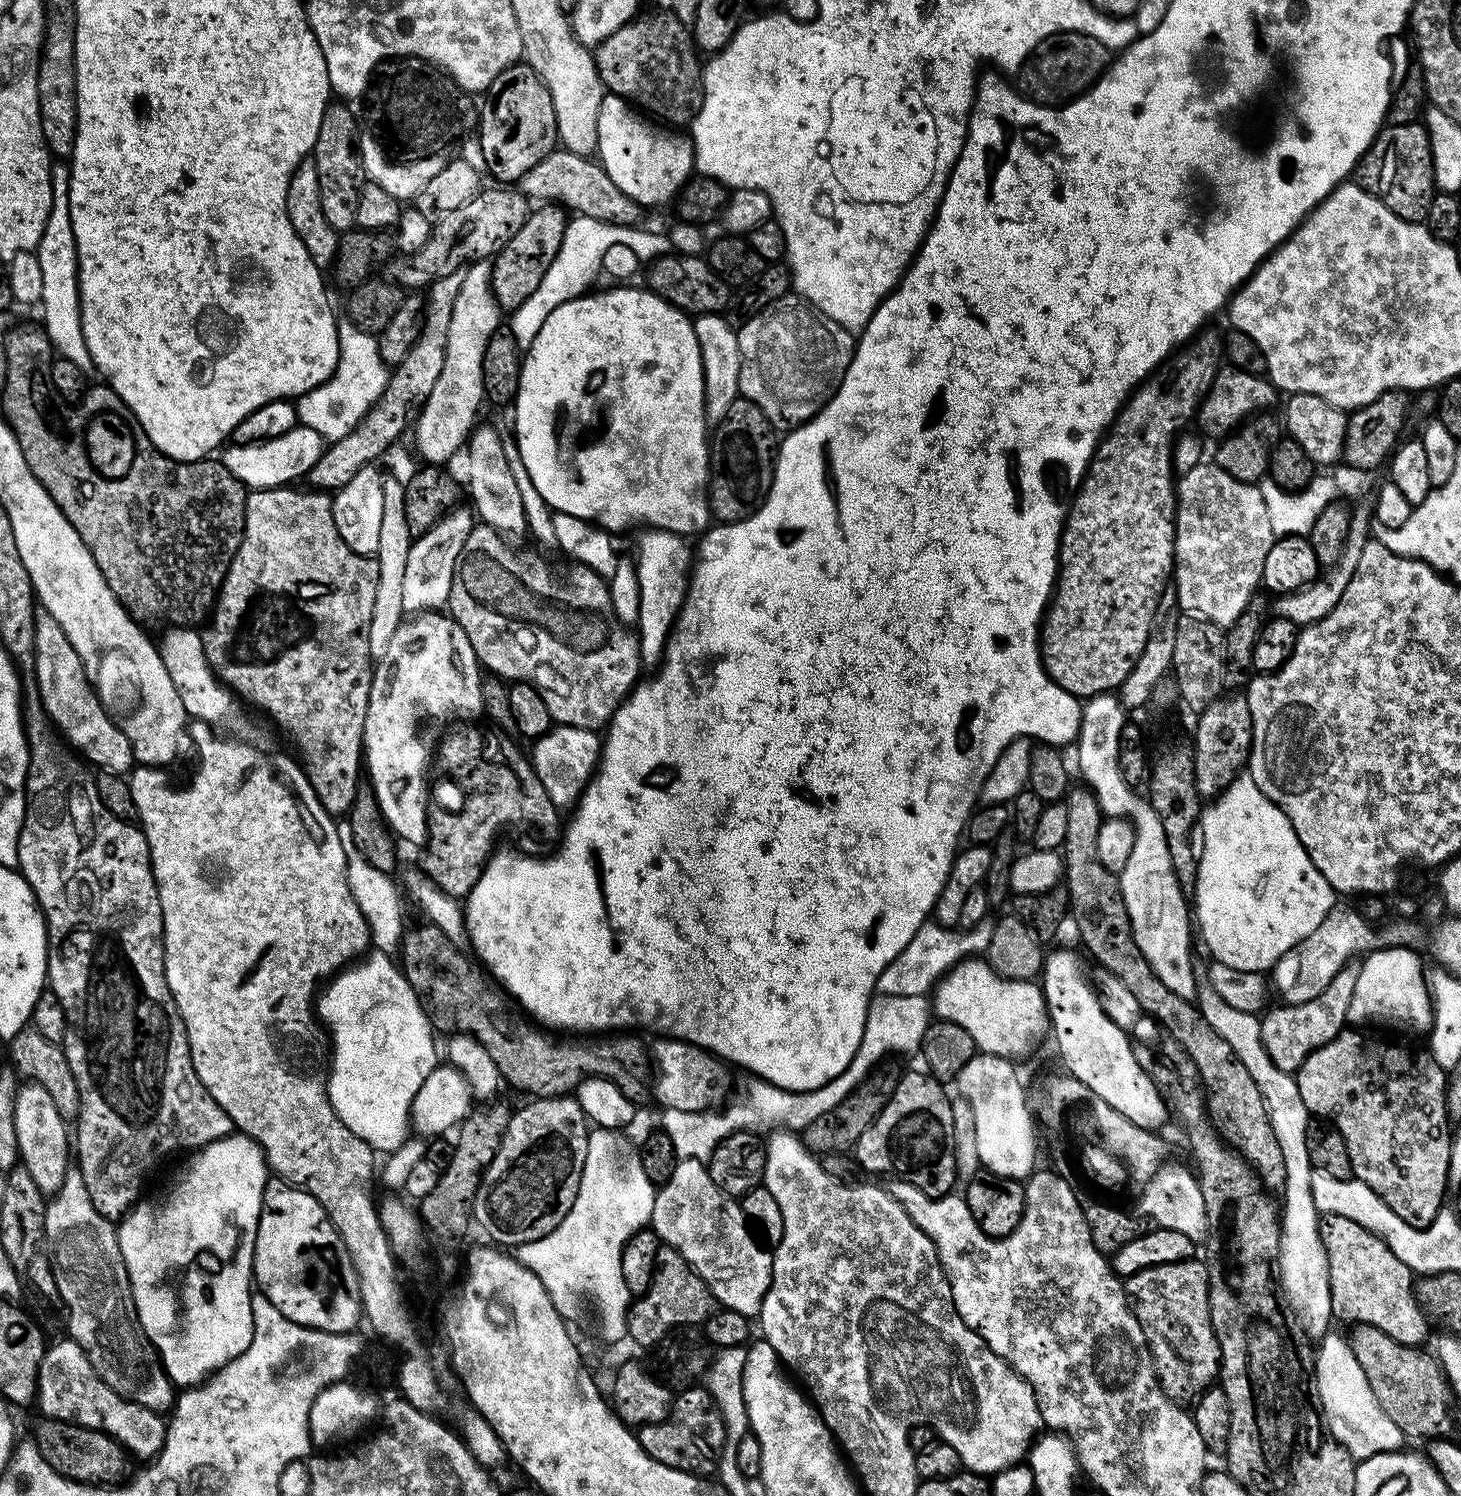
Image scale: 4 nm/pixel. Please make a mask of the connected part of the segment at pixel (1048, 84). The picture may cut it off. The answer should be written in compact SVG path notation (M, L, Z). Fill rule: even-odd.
M1059 32L1042 41L1033 50L1031 56L1024 61L1024 67L1018 73L1018 79L1020 79L1018 88L1027 99L1048 106L1055 101L1052 99L1055 98L1056 92L1061 92L1062 95L1068 96L1064 98L1075 98L1081 92L1088 91L1104 75L1104 70L1108 67L1109 63L1110 49L1102 46L1102 42L1098 42L1098 38L1090 38L1081 32Z

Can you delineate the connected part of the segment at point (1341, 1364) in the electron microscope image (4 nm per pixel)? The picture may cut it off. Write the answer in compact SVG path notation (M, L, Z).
M1347 1339L1332 1340L1325 1346L1324 1360L1316 1364L1314 1387L1332 1435L1357 1461L1366 1461L1383 1452L1398 1452L1405 1447L1405 1432L1392 1421L1390 1414L1386 1414L1378 1398L1374 1398L1368 1375L1362 1370Z

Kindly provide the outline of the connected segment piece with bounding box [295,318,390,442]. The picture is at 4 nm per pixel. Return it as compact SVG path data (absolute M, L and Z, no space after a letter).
M347 318L341 319L337 328L339 354L334 374L325 384L320 384L295 401L297 421L328 442L343 440L360 427L364 417L372 411L372 405L384 392L390 375L389 365L377 352L377 340L373 333L364 332Z

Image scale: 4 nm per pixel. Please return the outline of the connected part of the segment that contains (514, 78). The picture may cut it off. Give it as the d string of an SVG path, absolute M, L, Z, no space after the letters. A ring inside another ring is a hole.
M523 62L511 64L506 70L502 70L502 74L498 74L498 78L494 78L494 82L486 89L486 95L483 97L484 108L478 112L478 133L480 132L480 152L484 155L484 164L488 167L488 172L493 176L496 182L518 182L528 170L532 170L544 158L558 148L558 137L556 134L556 115L554 114L554 102L550 98L550 90L545 86L544 79L534 71L531 66Z

